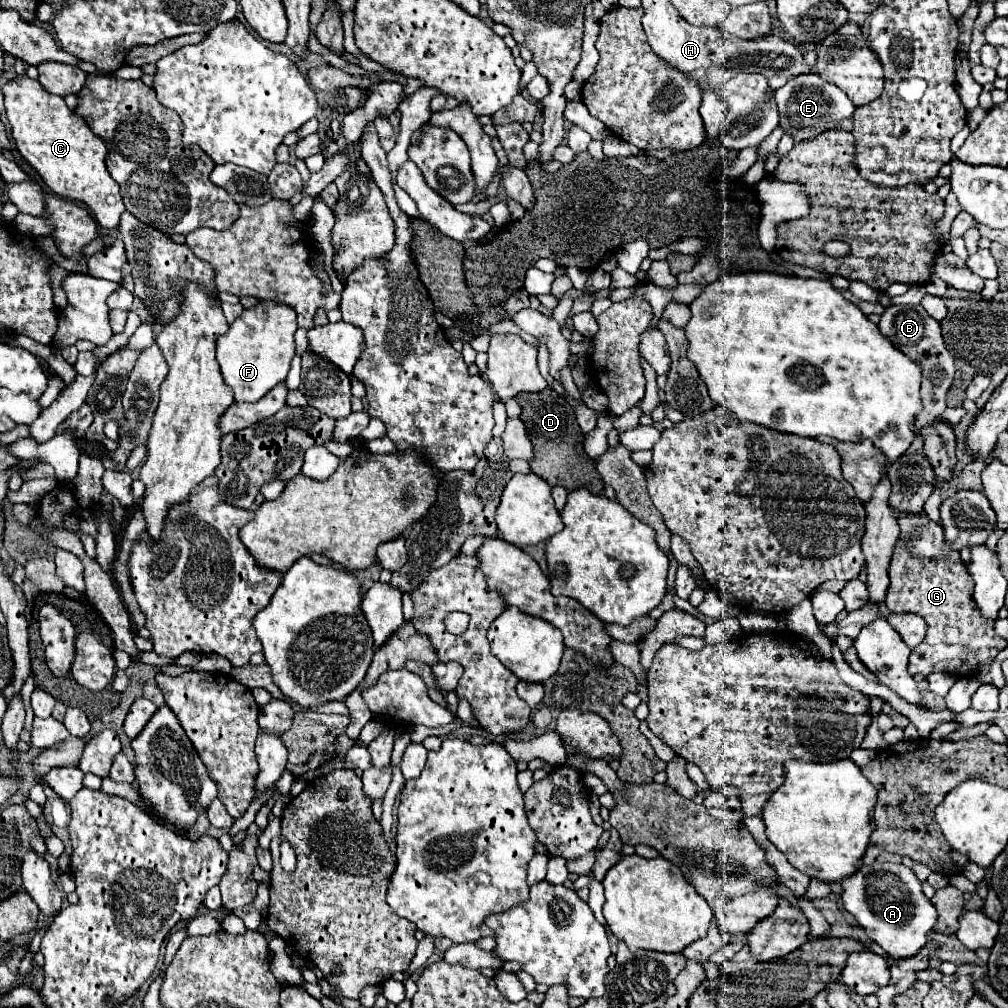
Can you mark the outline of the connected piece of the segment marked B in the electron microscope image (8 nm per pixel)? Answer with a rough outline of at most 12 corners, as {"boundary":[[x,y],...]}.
{"boundary":[[889,306],[879,330],[923,370],[915,428],[947,408],[955,362],[923,306]]}

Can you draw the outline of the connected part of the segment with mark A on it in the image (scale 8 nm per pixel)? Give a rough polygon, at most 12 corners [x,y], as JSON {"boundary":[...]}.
{"boundary":[[875,862],[841,900],[889,964],[927,944],[937,912],[911,868]]}

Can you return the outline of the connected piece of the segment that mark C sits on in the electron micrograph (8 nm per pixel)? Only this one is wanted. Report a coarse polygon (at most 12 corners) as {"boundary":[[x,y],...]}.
{"boundary":[[27,76],[3,86],[11,136],[45,186],[101,228],[125,212],[107,146]]}

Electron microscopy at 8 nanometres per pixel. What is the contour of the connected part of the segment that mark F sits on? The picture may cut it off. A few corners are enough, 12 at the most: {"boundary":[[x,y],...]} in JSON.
{"boundary":[[261,300],[217,338],[237,402],[285,380],[297,320]]}

